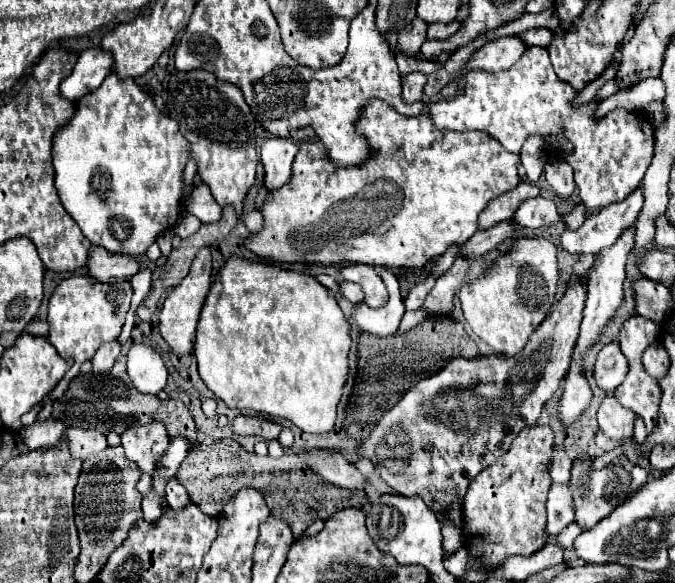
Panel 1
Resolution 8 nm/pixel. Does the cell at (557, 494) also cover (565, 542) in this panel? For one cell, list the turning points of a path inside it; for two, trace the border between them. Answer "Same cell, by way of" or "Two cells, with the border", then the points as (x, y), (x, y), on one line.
Two cells, with the border (553, 540), (554, 537), (558, 534), (558, 531), (561, 531), (563, 528), (566, 528), (569, 524), (571, 524), (571, 522), (574, 521)

